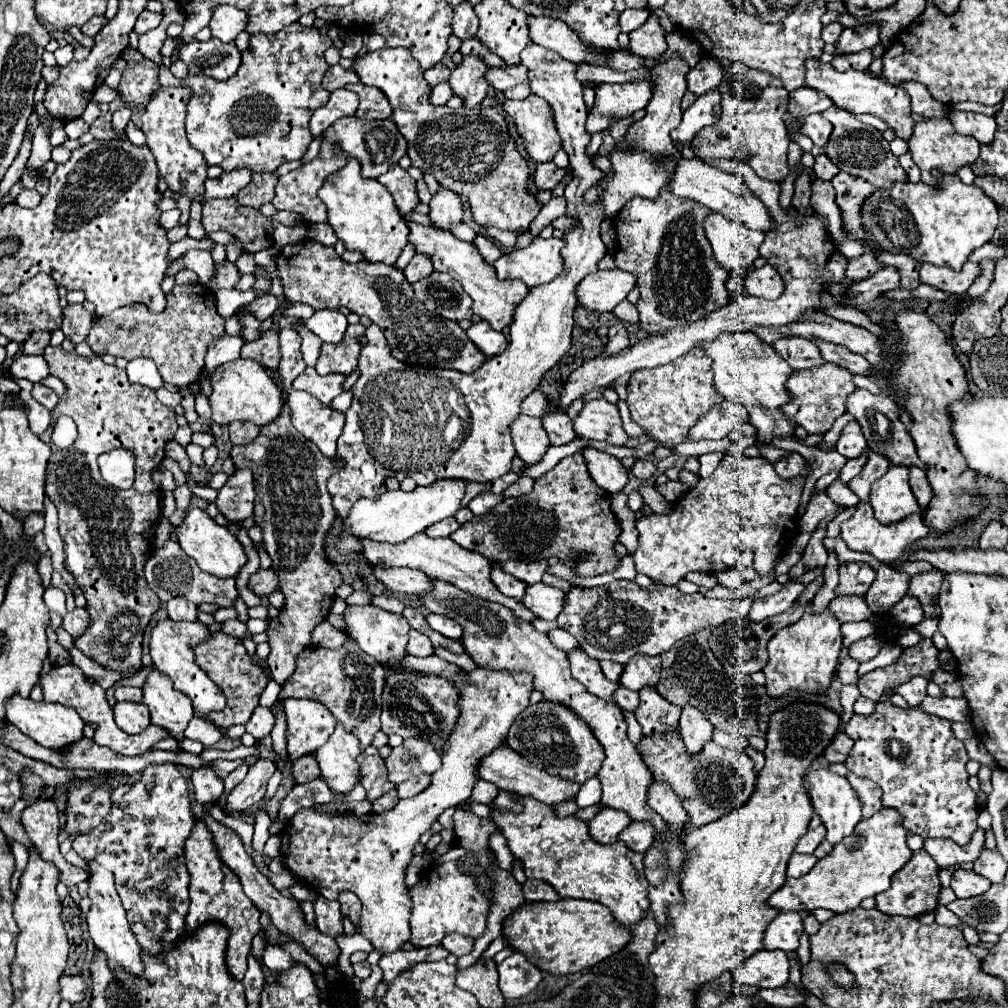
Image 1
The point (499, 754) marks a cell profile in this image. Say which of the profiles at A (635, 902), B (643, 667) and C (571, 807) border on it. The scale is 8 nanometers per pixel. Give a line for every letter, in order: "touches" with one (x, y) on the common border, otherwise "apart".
A: touches (537, 800)
B: apart
C: touches (563, 801)

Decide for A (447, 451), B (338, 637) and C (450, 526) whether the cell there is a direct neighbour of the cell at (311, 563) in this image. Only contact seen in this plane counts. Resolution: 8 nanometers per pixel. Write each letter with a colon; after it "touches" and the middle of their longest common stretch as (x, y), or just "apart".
A: touches (328, 480)
B: touches (312, 631)
C: apart

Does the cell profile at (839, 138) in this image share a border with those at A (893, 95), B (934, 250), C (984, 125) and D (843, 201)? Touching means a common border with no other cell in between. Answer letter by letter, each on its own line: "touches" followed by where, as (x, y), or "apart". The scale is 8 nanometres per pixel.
A: touches (845, 109)
B: touches (891, 185)
C: apart
D: touches (860, 177)

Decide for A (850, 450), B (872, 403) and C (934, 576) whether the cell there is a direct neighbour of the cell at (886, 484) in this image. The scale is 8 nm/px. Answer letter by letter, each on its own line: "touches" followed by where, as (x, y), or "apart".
A: apart
B: touches (899, 464)
C: apart

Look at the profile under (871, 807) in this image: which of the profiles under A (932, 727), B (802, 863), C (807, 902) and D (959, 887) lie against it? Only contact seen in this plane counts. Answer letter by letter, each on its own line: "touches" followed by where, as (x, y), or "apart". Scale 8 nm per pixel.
A: touches (872, 781)
B: apart
C: touches (872, 814)
D: apart

